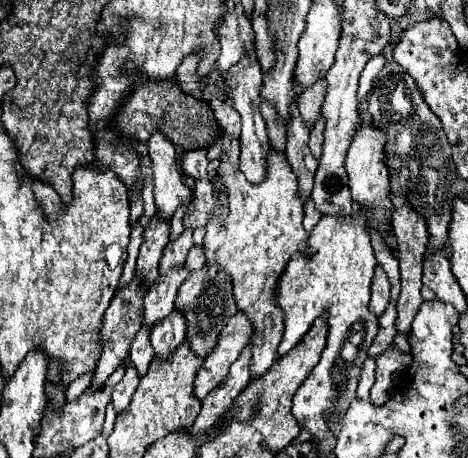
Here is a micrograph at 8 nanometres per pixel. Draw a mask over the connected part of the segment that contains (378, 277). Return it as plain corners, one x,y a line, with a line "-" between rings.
382,266
374,268
374,278
372,278
372,288
370,290
372,290
370,308
376,316
380,316
390,302
390,284
388,284
388,276
382,270

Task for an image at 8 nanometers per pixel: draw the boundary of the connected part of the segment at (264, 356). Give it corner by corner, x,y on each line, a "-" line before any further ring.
270,146
268,152
268,176
260,184
250,184
238,168
232,168
227,162
227,158
221,158
218,178
224,180
228,188
228,208
224,212
218,212
212,216
212,220
206,224
206,238
204,238
204,250
206,250
206,264
220,264
224,270
230,274
232,284
234,284
234,296
236,304
240,310
244,310
254,326
254,336
252,336
252,378
262,376
272,362
278,358
278,344
280,336
284,332
284,312
280,312
280,306
276,304
276,282
280,280
286,264
296,252
302,252
304,246
308,246
308,234
302,228
302,218
304,218
304,202
300,200
298,194
298,176
292,172
286,154
278,152
274,146

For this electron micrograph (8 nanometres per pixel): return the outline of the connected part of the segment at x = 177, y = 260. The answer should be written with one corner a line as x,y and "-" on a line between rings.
184,228
184,232
170,240
164,248
164,256
160,258
160,274
164,274
166,270
174,268
174,266
182,266
186,262
186,256
188,256
188,250
194,246
194,240
192,240
192,228

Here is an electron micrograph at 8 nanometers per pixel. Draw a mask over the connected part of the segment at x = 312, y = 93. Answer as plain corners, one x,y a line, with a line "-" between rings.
320,80
320,84
312,84
312,88
306,88
300,98
298,98
298,110
304,118
304,122
308,124
308,128
314,126
314,122
318,120
318,114
320,114
320,104
324,102
324,80

